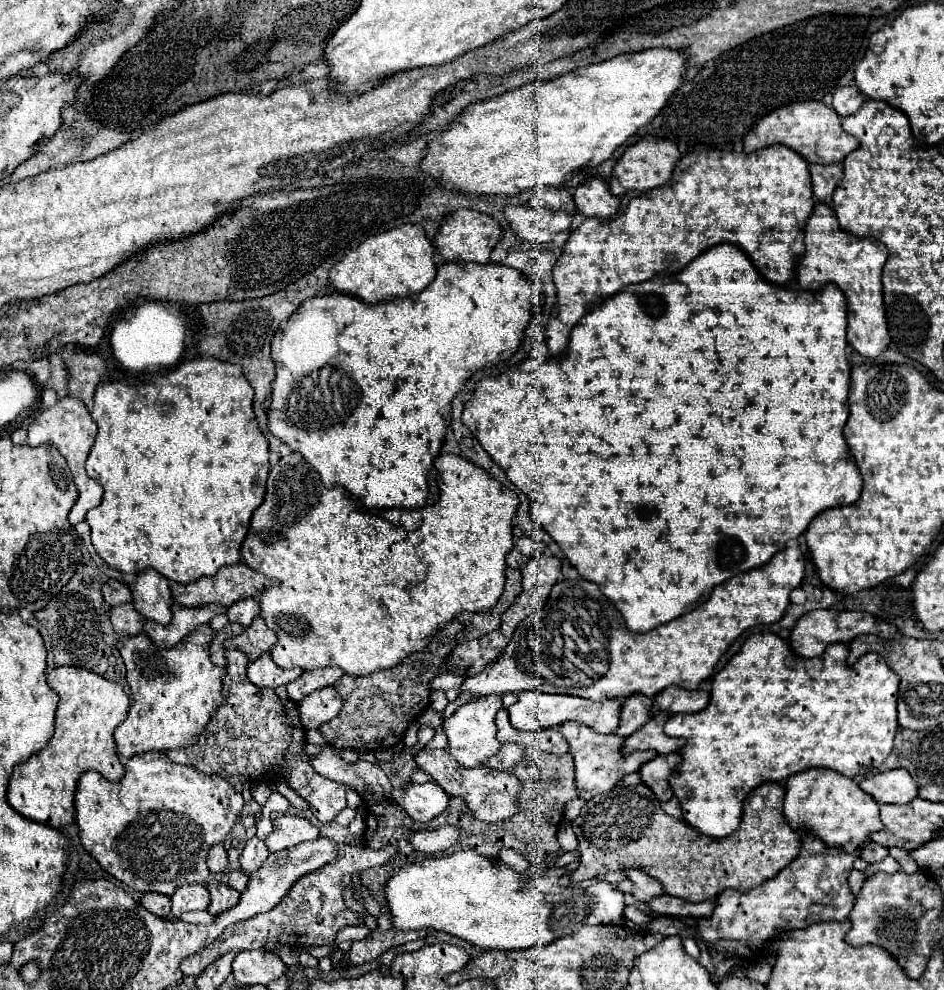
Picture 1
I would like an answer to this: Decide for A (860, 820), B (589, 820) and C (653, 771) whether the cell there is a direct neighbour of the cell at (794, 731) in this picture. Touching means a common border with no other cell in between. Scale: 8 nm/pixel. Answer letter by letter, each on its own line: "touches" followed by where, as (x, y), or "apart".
A: touches (820, 767)
B: touches (740, 817)
C: touches (674, 772)

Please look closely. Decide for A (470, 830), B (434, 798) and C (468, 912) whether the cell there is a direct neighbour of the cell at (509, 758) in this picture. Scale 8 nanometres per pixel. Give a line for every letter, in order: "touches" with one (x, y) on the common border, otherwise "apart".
A: touches (516, 764)
B: apart
C: apart

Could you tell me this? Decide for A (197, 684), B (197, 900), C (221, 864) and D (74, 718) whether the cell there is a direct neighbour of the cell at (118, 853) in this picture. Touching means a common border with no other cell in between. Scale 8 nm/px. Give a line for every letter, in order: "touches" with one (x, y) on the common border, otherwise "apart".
A: touches (145, 752)
B: touches (187, 883)
C: touches (207, 856)
D: touches (102, 776)

